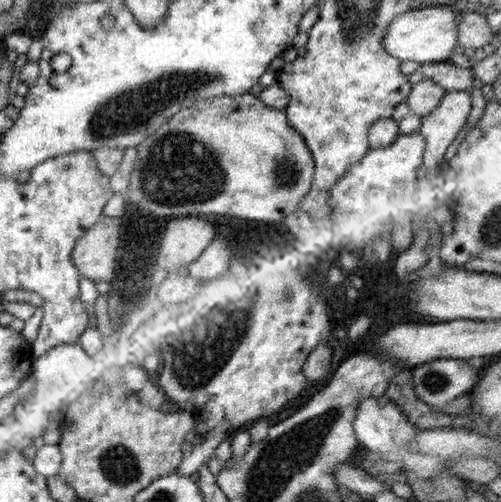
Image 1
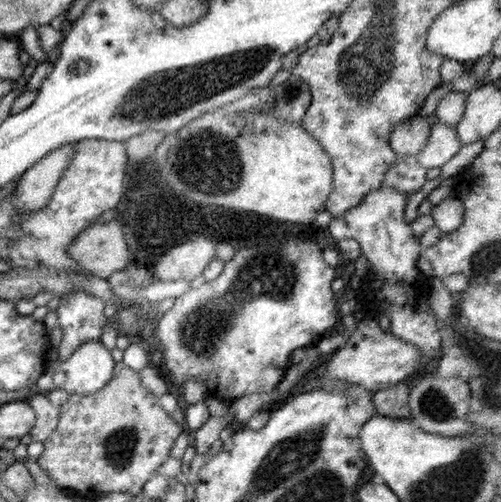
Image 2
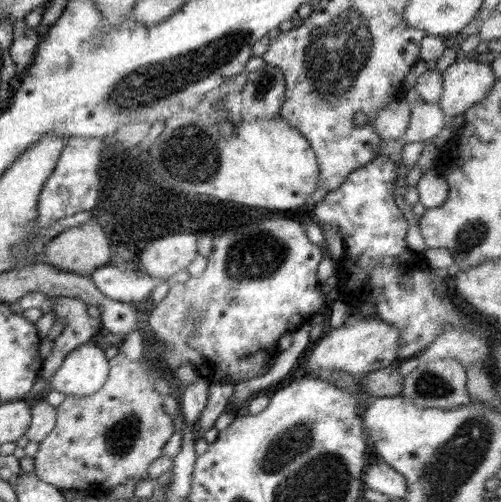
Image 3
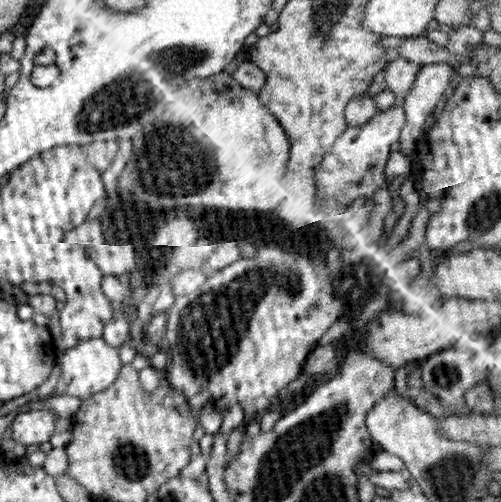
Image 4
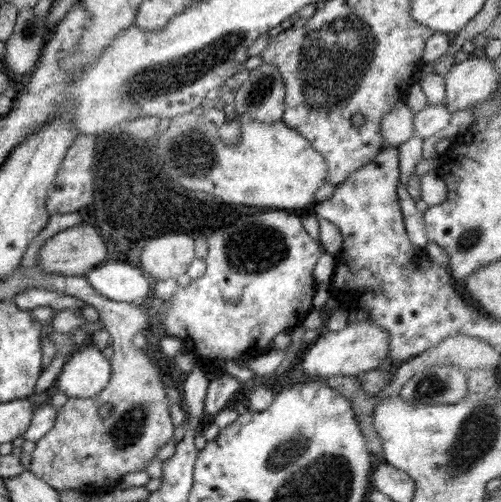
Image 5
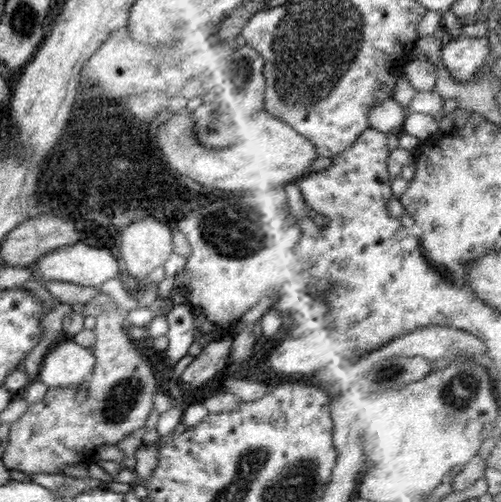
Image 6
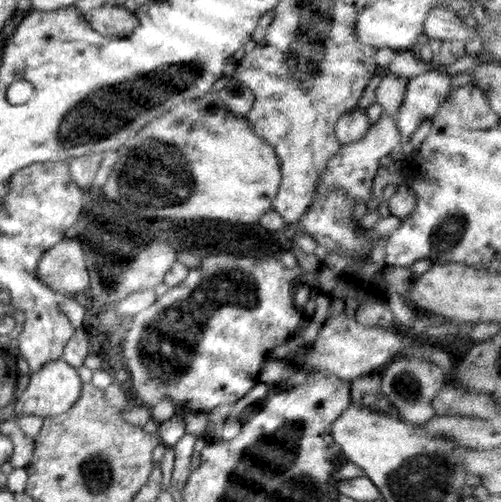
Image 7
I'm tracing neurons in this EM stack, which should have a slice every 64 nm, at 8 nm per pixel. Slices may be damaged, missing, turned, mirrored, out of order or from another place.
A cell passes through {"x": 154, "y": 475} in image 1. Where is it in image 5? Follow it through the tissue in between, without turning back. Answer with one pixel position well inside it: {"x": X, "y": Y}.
{"x": 84, "y": 453}

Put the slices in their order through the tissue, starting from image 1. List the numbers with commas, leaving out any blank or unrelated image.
1, 4, 7, 2, 3, 5, 6

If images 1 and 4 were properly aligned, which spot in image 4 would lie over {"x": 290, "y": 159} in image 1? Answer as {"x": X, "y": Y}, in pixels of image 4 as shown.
{"x": 266, "y": 139}

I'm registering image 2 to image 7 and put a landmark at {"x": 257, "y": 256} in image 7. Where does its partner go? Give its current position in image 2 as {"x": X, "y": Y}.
{"x": 298, "y": 255}

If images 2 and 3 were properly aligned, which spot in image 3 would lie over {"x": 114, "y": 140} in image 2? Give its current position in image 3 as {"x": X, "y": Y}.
{"x": 92, "y": 138}

